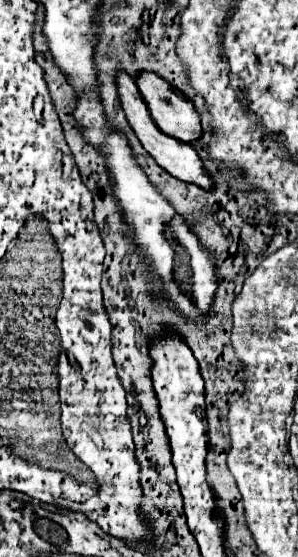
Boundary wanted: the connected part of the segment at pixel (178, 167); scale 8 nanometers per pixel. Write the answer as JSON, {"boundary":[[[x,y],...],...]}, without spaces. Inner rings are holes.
{"boundary":[[[119,69],[117,71],[117,77],[115,77],[115,85],[117,85],[117,93],[119,93],[119,101],[121,101],[121,107],[125,111],[125,117],[133,129],[133,133],[137,135],[137,139],[141,141],[141,145],[145,147],[145,151],[167,171],[171,173],[173,177],[181,179],[181,181],[187,181],[187,183],[195,183],[203,189],[211,189],[211,179],[205,175],[205,169],[203,169],[203,163],[199,159],[199,155],[195,153],[193,145],[189,143],[181,143],[169,135],[165,135],[163,131],[157,129],[157,125],[151,121],[151,115],[149,115],[149,109],[133,81],[133,77],[129,77],[129,73],[125,69]]]}

